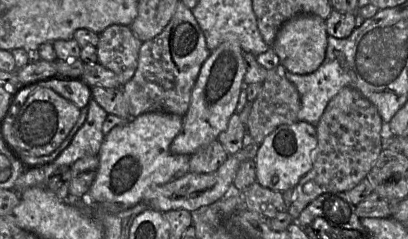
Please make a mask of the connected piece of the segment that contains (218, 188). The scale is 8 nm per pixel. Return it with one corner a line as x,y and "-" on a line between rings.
253,142
248,146
243,146
238,152
229,155
224,164
216,171
210,174
186,173
183,177
171,182
152,186
143,196
142,203
150,208
159,210
162,213
171,210
184,209
194,212
201,207
208,206
222,199
225,195
230,194
234,189
233,181
241,164
248,159
255,159
258,152
258,144

